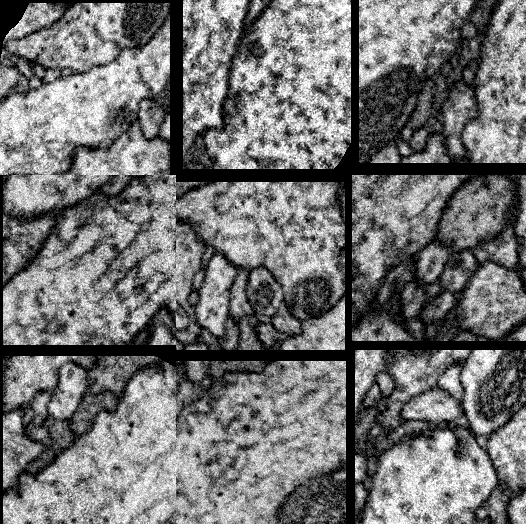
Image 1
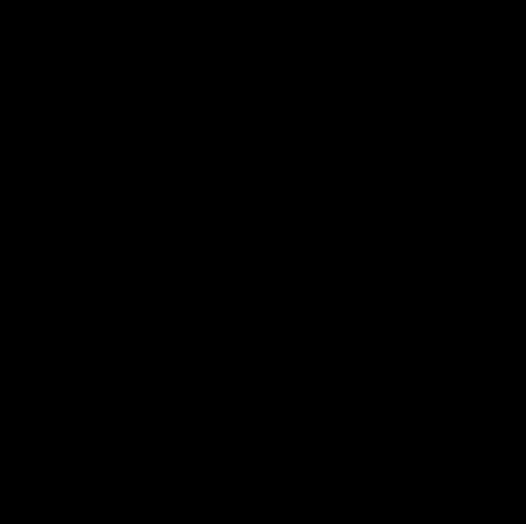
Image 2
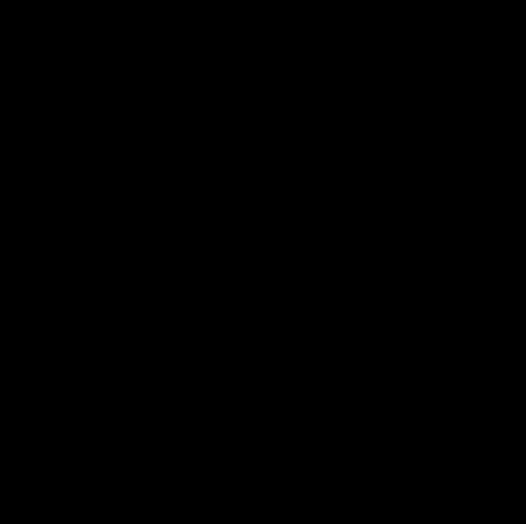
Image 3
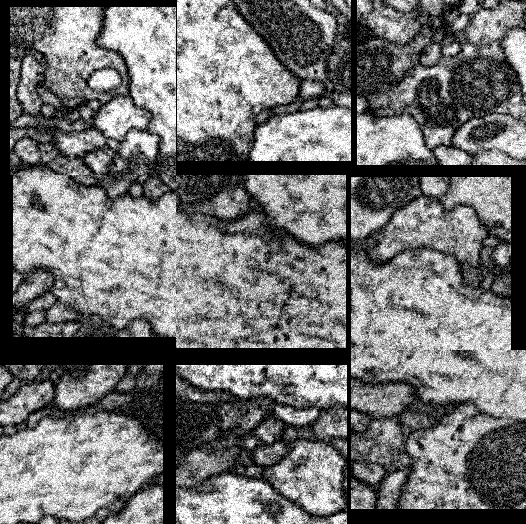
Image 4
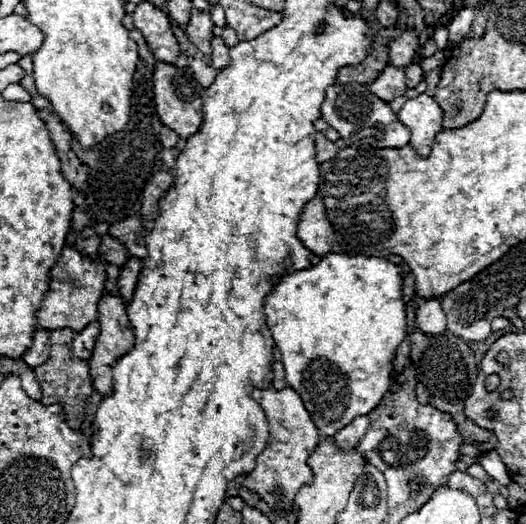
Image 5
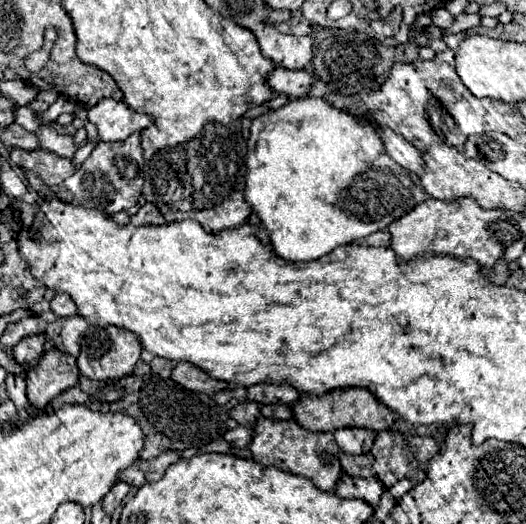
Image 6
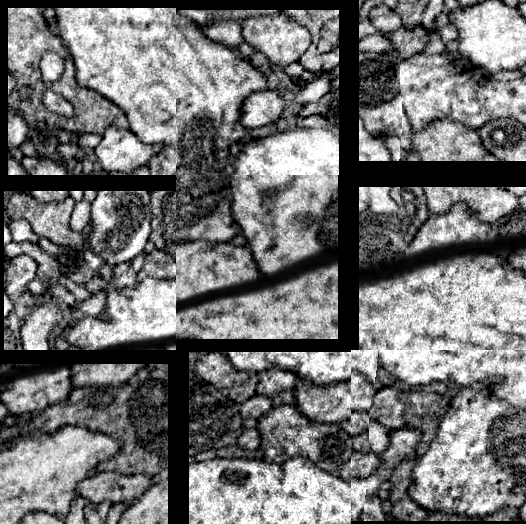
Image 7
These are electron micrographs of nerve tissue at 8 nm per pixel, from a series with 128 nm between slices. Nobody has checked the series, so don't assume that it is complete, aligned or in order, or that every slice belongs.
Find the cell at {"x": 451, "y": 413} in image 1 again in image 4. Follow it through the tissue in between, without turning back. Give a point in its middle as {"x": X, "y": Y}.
{"x": 494, "y": 133}

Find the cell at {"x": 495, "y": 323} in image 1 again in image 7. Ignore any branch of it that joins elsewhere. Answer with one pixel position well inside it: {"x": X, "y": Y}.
{"x": 284, "y": 433}

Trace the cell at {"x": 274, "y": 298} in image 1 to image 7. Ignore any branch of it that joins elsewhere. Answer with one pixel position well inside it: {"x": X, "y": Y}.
{"x": 120, "y": 213}

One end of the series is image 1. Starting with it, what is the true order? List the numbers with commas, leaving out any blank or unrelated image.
1, 4, 5, 6, 7

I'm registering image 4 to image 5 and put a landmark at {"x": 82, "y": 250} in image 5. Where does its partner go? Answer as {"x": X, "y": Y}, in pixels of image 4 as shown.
{"x": 258, "y": 458}

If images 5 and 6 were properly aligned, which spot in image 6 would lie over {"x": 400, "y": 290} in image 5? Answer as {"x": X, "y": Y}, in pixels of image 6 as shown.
{"x": 278, "y": 122}

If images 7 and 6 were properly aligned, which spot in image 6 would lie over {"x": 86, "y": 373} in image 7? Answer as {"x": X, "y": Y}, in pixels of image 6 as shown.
{"x": 99, "y": 363}

